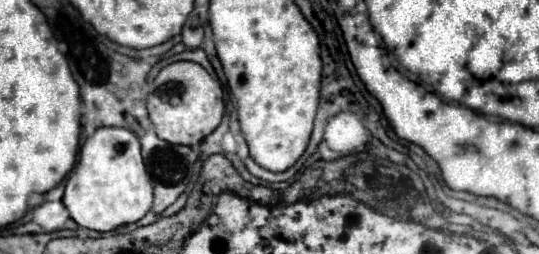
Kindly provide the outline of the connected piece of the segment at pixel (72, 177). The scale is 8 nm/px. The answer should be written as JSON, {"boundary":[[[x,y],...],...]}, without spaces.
{"boundary":[[[100,127],[94,135],[90,135],[82,149],[80,149],[80,161],[74,167],[74,171],[68,175],[66,191],[62,197],[62,203],[66,205],[70,217],[84,229],[94,229],[100,233],[114,231],[122,225],[130,225],[140,221],[152,207],[152,183],[150,173],[144,163],[141,153],[141,145],[136,135],[122,127]]]}

